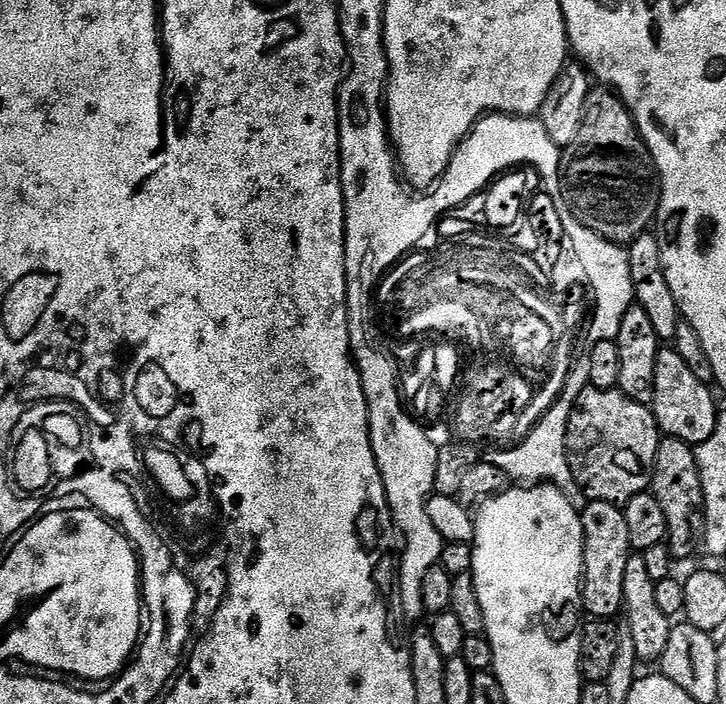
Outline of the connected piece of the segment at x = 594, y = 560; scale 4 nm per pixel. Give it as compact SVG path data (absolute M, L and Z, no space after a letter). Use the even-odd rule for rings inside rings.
M589 500L583 506L580 521L584 531L584 579L580 581L580 602L589 617L611 620L619 617L624 607L622 585L626 566L634 555L630 533L621 505Z

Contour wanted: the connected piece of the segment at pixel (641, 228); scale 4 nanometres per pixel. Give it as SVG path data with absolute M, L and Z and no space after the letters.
M596 86L589 91L578 138L574 138L574 142L563 149L560 158L560 187L562 200L564 196L565 202L572 208L581 208L584 212L591 208L608 208L609 224L595 225L596 232L607 240L624 242L631 236L641 236L643 232L649 231L650 225L655 221L656 211L660 208L660 172L656 169L654 158L630 110L611 87Z

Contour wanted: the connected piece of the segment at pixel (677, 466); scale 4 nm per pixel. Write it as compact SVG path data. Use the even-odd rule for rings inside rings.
M663 437L660 440L650 491L665 511L668 530L666 543L673 561L688 559L701 543L704 514L704 495L693 445L672 437Z

